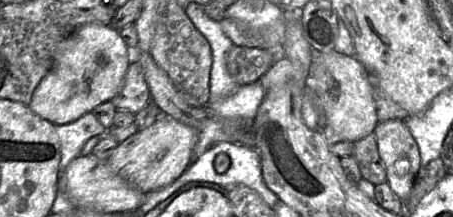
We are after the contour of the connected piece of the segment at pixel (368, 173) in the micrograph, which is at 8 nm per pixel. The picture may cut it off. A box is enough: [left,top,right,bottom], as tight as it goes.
[352,133,387,186]

